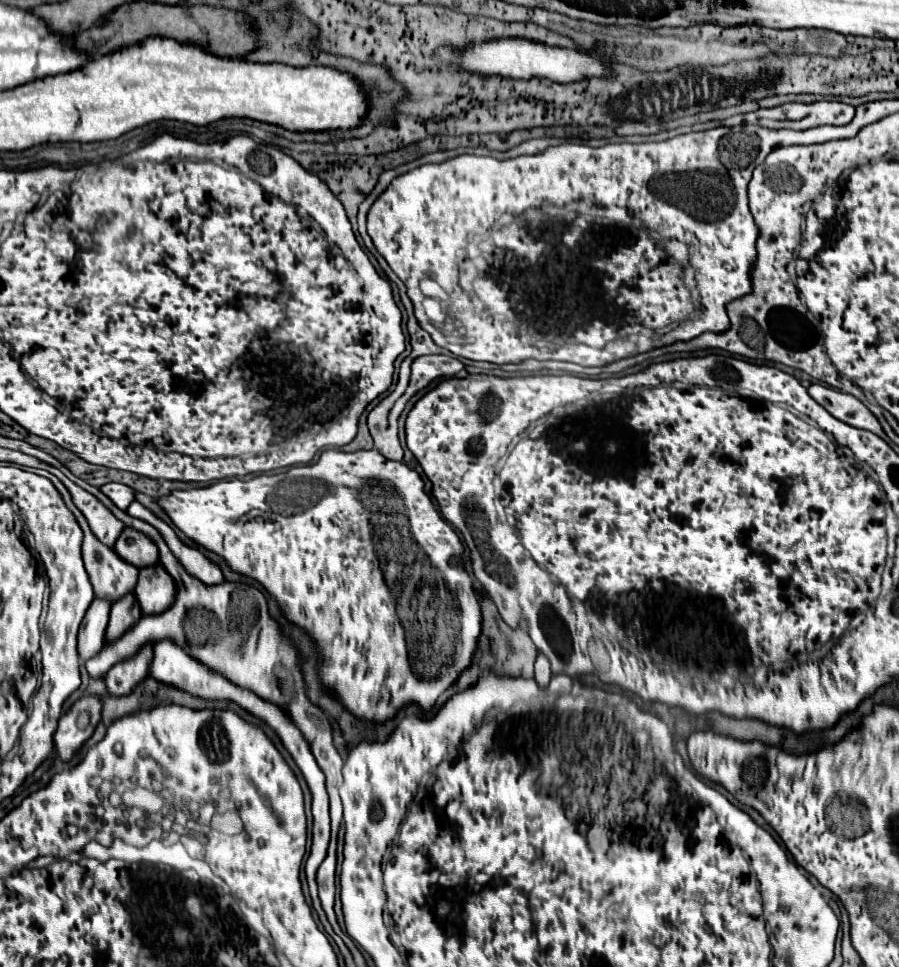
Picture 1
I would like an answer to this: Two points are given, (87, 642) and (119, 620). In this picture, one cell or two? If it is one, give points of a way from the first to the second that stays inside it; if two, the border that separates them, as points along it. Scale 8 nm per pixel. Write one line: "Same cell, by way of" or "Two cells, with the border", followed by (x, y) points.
Two cells, with the border (107, 641), (105, 639), (105, 629), (108, 629), (109, 613), (111, 612), (112, 603)

